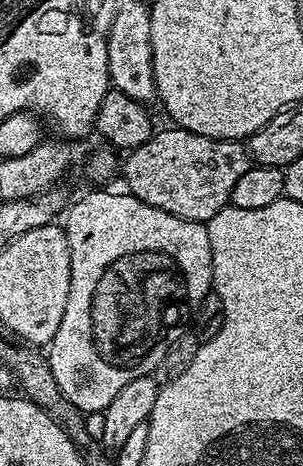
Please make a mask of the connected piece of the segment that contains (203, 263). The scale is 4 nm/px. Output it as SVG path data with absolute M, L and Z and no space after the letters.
M97 188L90 194L85 194L73 207L64 215L63 229L67 236L67 244L71 252L71 292L67 296L67 308L63 311L63 320L59 324L59 332L55 332L52 342L47 347L47 357L51 372L55 372L55 384L86 415L97 411L105 411L119 396L119 391L126 384L131 384L131 380L150 377L156 371L159 360L167 356L167 348L186 329L185 321L190 321L191 315L196 311L201 302L211 293L213 289L213 265L211 264L211 236L209 227L203 222L192 222L183 220L179 216L171 216L171 212L163 212L154 206L143 204L135 195L122 192L122 194L112 194L109 188Z

